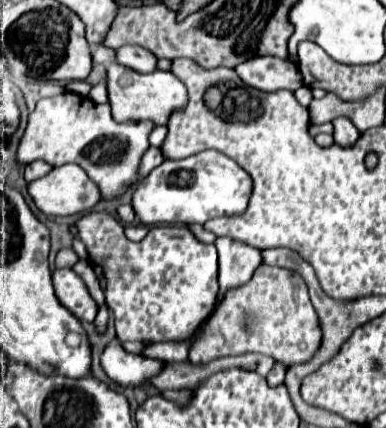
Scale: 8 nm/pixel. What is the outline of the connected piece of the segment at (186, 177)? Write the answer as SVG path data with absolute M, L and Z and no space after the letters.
M205 150L157 166L135 186L131 206L143 224L205 224L211 218L243 214L251 192L253 180L237 162L217 150Z

